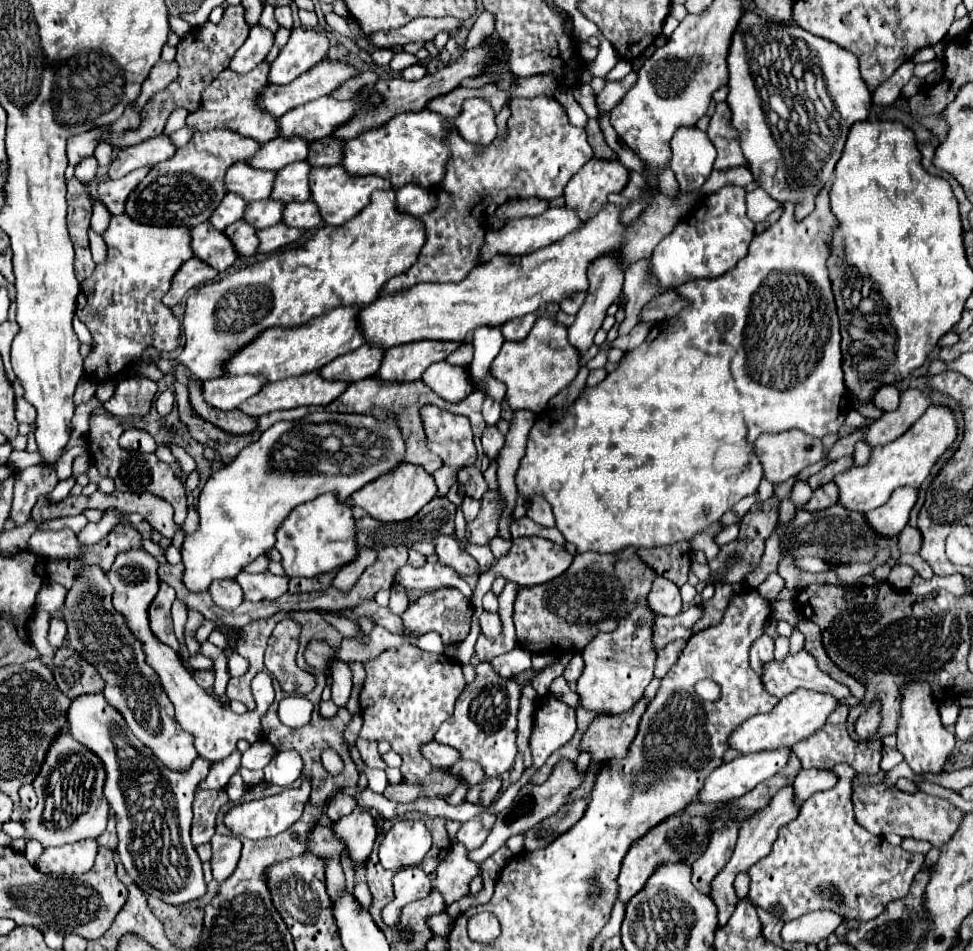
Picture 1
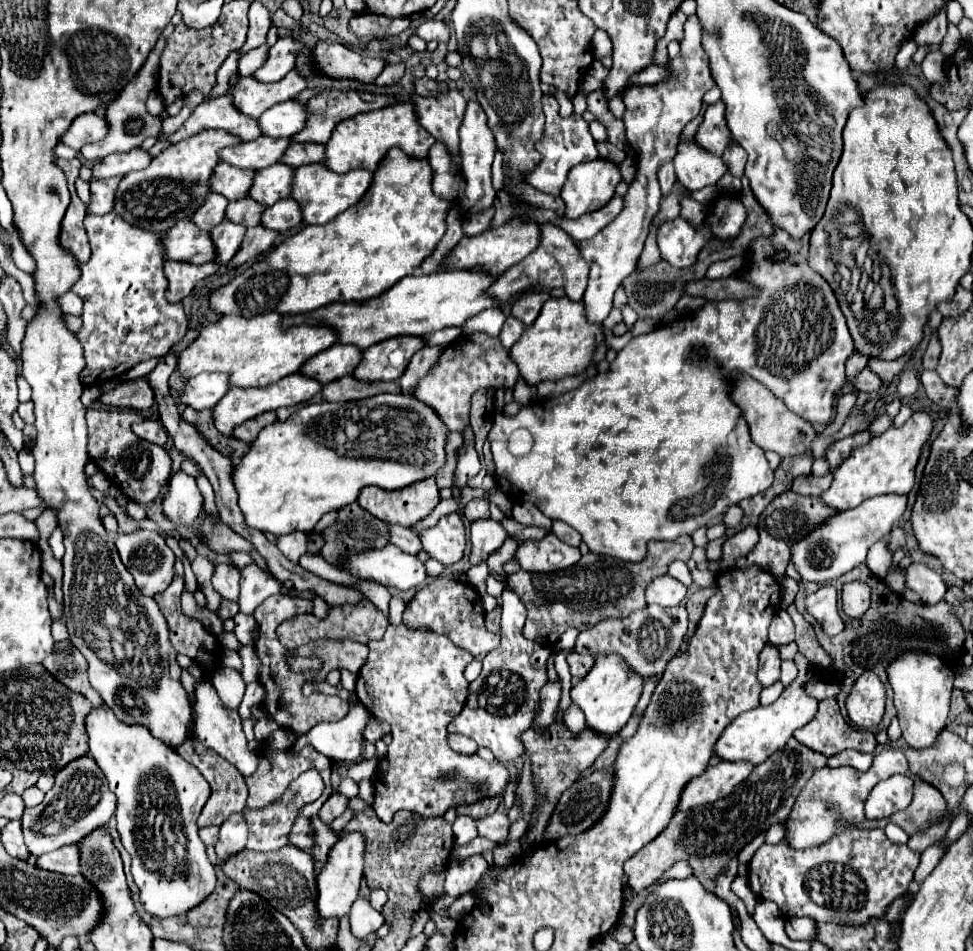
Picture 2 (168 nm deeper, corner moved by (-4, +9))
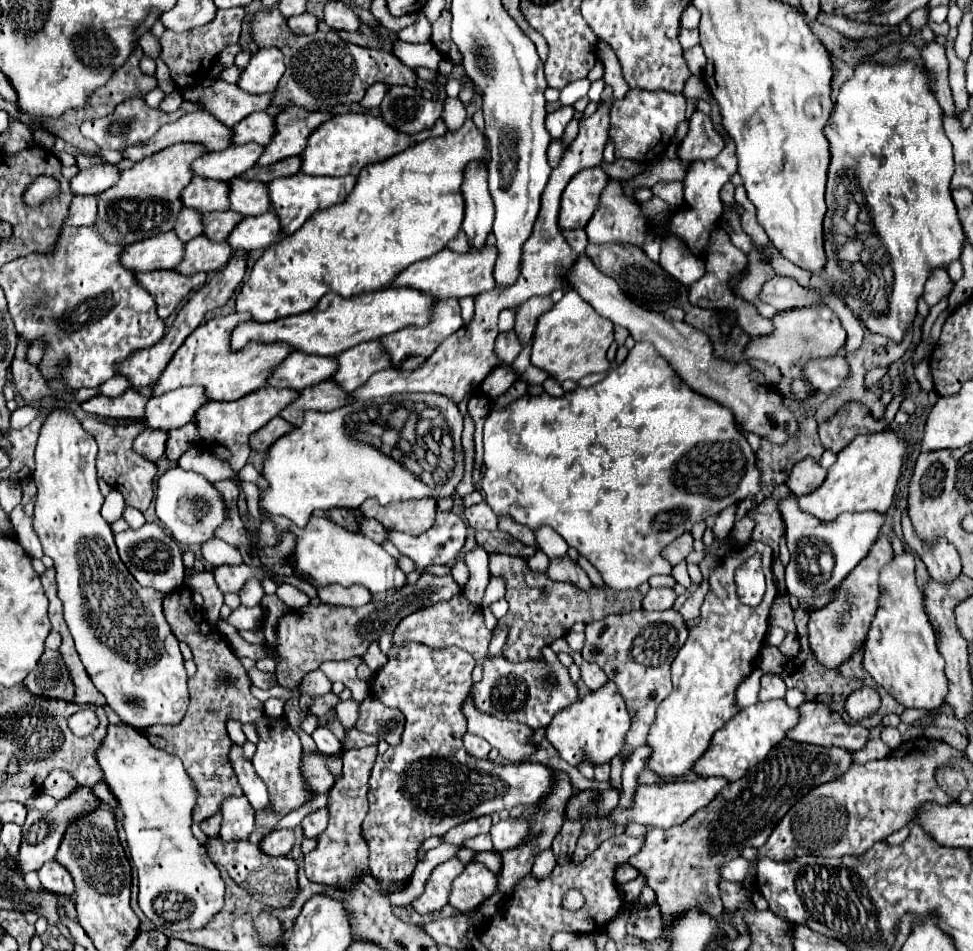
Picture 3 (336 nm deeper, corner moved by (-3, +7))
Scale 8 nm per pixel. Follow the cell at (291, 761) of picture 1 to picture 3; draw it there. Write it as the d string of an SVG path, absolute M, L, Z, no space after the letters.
M318 727L318 729L312 733L312 739L314 739L316 747L318 747L322 753L326 753L326 755L336 755L336 753L342 751L340 741L338 741L338 739L330 733L330 729L326 729L326 727Z

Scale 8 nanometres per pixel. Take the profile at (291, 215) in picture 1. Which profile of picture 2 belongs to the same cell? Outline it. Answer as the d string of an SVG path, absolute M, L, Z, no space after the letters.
M293 197L285 201L277 201L277 205L271 205L265 209L261 223L273 231L289 231L293 227L299 227L301 221L301 205L293 201Z

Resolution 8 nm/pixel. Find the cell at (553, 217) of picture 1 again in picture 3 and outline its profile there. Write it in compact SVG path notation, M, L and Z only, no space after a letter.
M484 247L480 251L468 251L468 253L454 253L450 249L444 249L428 259L422 259L420 263L412 263L408 271L402 271L396 275L396 281L392 281L388 287L412 287L420 291L422 295L428 295L432 299L460 299L466 295L478 295L482 291L494 289L494 263L496 263L498 251L496 247Z

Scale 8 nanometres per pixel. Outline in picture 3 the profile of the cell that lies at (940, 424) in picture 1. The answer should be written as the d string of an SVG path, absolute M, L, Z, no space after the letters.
M892 429L876 435L858 435L846 449L838 453L838 461L830 467L824 483L816 491L798 497L800 509L804 513L818 517L820 521L834 521L840 513L846 511L886 513L886 509L892 503L896 483L900 479L904 451L906 451L906 443Z

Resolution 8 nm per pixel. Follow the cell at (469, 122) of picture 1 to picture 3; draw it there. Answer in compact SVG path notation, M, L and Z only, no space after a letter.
M470 163L464 171L462 195L466 201L466 213L462 231L472 249L482 249L486 245L486 237L492 231L494 221L494 203L488 191L488 171L484 163Z

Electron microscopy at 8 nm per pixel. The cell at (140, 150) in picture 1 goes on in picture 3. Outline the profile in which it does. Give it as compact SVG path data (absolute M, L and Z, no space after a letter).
M108 163L84 169L74 179L70 179L70 191L72 195L98 195L116 183L118 173L120 171Z

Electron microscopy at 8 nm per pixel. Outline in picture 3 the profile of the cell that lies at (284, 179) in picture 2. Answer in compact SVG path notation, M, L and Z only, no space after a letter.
M240 177L230 181L230 211L240 213L242 217L262 215L272 209L268 199L268 187L260 181L244 181Z

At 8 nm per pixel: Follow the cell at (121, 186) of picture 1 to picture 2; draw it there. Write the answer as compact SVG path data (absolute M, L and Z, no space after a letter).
M121 177L91 181L91 205L89 205L89 211L93 215L105 215L105 213L109 213L113 209L119 179Z

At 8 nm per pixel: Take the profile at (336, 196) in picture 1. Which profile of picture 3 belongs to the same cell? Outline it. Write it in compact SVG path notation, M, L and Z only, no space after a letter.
M292 175L286 179L274 179L272 183L268 183L268 193L272 199L272 209L276 213L276 217L280 219L280 227L284 235L292 235L294 231L298 231L304 221L322 209L328 209L336 203L342 203L346 199L346 195L352 191L356 183L356 177L353 175L344 175L344 177L310 177L310 175Z

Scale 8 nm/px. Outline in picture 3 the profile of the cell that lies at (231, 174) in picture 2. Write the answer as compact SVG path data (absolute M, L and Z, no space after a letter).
M192 177L188 187L182 191L184 207L196 209L200 213L226 211L228 209L228 183Z

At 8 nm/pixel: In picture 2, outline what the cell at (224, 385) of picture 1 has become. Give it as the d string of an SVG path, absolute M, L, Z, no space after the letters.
M201 373L187 381L183 403L193 409L213 409L213 405L225 397L229 387L229 377L225 377L225 373Z

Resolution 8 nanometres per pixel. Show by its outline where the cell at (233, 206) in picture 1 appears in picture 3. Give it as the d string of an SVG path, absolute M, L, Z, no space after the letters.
M182 209L180 215L178 215L178 219L176 219L176 227L174 227L174 233L178 235L178 239L184 241L184 243L188 243L196 235L200 235L202 233L200 219L202 219L202 215L198 211Z

